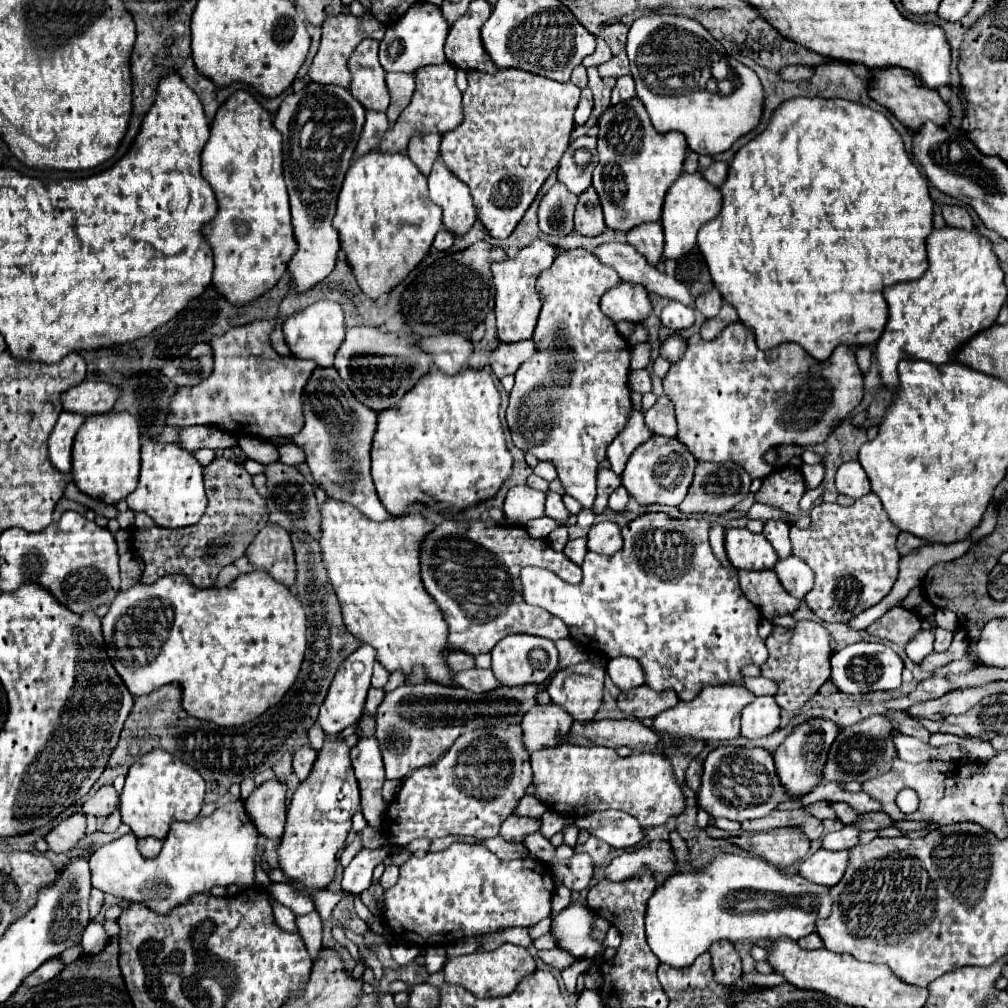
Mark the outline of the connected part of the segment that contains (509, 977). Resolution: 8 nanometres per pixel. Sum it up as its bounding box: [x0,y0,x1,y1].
[444,944,536,998]

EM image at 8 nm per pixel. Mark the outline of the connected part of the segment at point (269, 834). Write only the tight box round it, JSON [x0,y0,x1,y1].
[244,778,286,840]

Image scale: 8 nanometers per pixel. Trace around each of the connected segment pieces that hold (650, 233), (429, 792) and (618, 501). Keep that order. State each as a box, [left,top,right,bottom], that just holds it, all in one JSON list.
[[626,222,664,266],[382,726,530,846],[608,486,628,512]]

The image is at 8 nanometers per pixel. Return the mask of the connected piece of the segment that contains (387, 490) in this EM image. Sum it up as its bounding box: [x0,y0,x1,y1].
[372,368,512,516]

